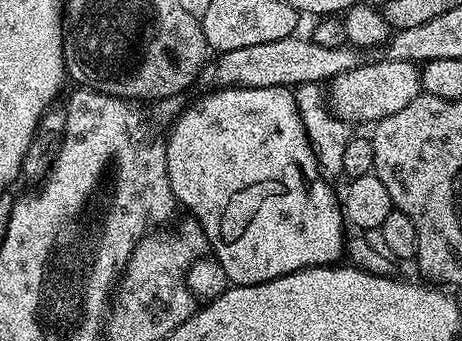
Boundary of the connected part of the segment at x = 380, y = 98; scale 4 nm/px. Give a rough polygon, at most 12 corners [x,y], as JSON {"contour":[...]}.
{"contour":[[377,58],[333,77],[331,115],[371,125],[422,95],[421,69]]}

